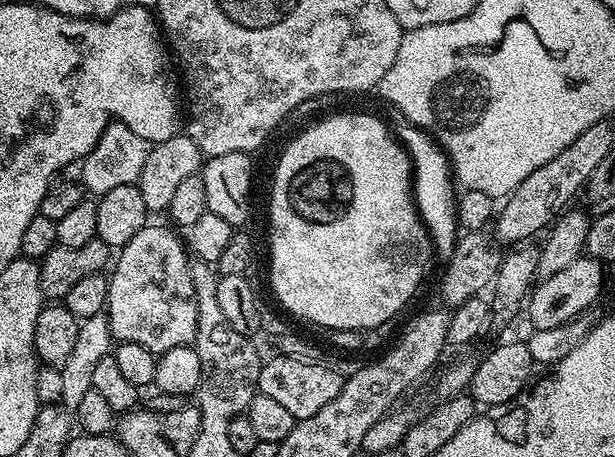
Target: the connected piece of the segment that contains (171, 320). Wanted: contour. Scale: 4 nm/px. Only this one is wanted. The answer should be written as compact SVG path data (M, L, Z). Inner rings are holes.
M148 225L133 233L132 239L124 247L118 248L107 280L105 314L112 340L145 345L145 349L149 349L156 357L164 355L169 349L192 346L197 333L197 301L193 293L191 259L184 240L180 236L178 239L174 235L176 232L170 226L167 227Z

